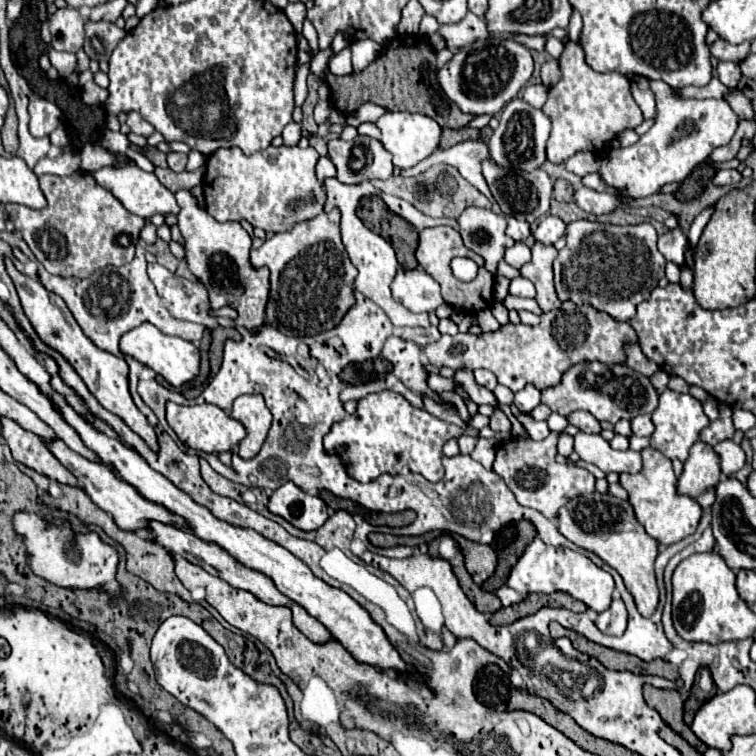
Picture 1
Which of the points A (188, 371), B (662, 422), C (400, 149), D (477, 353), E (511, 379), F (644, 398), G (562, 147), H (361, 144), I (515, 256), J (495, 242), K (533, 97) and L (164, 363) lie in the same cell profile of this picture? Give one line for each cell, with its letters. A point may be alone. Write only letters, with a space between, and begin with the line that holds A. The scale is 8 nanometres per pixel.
A L
B
C
D E
F
G
H
I
J
K

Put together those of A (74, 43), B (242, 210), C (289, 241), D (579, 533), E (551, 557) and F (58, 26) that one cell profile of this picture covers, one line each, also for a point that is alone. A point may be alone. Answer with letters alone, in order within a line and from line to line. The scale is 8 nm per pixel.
A F
B
C
D
E

